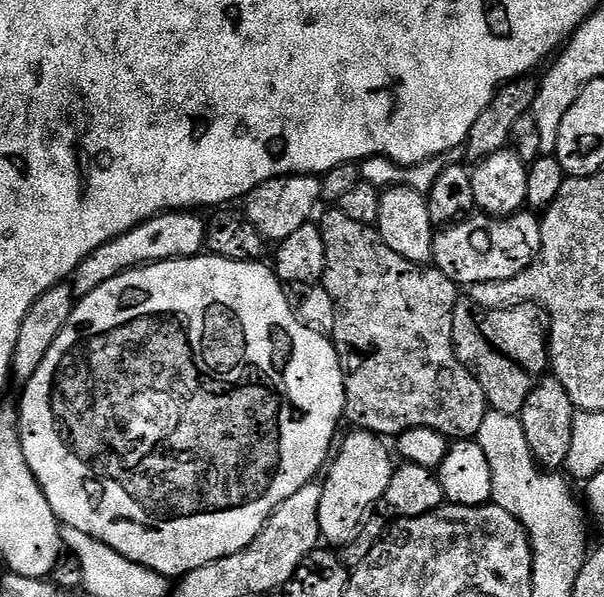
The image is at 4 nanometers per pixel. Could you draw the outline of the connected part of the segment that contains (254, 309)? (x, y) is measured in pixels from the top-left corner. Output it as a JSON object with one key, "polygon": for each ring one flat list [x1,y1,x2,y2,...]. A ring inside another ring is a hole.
{"polygon":[[200,255,198,257,181,257,178,261,157,261,154,265,131,269,128,273,122,273,109,279,109,283,101,283,101,287,97,287,97,291,76,300,75,309,69,315,69,323,65,323,61,335,57,335,57,339,53,339,53,345,49,347,47,354,41,359,35,374,22,386,23,398,17,401,19,438,21,439,21,447,25,451,25,463,29,463,29,471,33,471,41,491,45,491,45,499,49,499,49,507,53,507,56,517,63,525,77,527,77,531,85,531,85,535,113,547,113,551,125,555,125,559,129,559,133,563,141,563,169,579,178,579,184,573,197,571,197,567,205,567,217,559,228,557,244,549,263,530,263,526,267,524,267,518,275,512,275,508,285,499,289,499,289,495,293,495,293,491,297,491,302,485,312,480,319,468,319,472,324,468,325,462,332,452,333,442,336,440,335,428,338,427,339,420,342,422,345,417,343,411,343,368,339,362,339,352,335,350,335,342,328,334,313,331,309,327,305,327,305,323,299,321,299,316,295,314,292,302,290,300,287,302,287,293,283,289,286,289,284,282,275,276,274,268,263,261,236,263,233,259]]}

